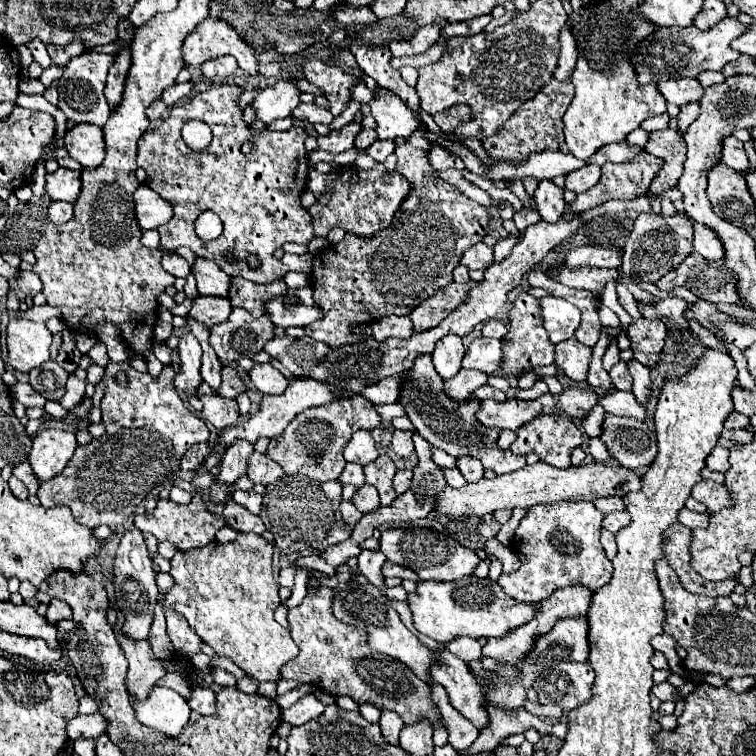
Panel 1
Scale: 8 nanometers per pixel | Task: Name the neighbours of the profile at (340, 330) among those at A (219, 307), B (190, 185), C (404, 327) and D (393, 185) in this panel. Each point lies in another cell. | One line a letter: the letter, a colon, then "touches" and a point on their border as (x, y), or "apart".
A: apart
B: touches (312, 266)
C: touches (390, 314)
D: touches (393, 214)

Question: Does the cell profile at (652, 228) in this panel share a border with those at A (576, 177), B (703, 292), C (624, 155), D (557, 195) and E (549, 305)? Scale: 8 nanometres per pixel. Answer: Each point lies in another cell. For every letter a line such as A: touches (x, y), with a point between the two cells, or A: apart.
A: apart
B: touches (675, 267)
C: apart
D: apart
E: apart

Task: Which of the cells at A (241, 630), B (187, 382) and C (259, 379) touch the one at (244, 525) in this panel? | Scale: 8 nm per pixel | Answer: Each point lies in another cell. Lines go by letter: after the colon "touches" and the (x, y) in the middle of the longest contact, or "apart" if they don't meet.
A: touches (251, 532)
B: apart
C: apart

